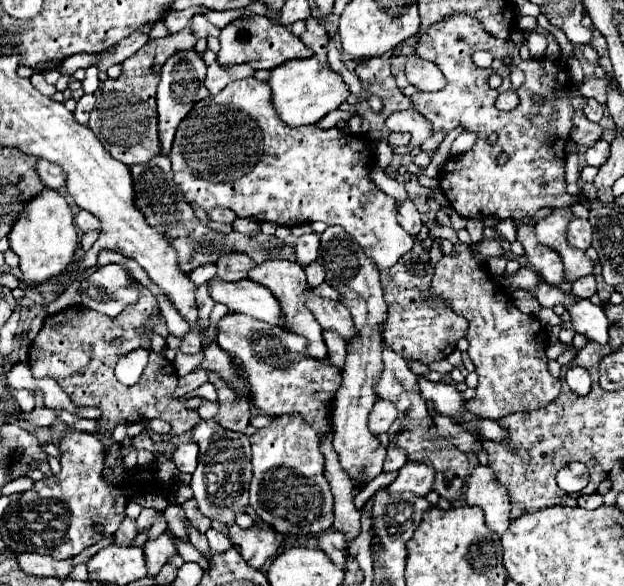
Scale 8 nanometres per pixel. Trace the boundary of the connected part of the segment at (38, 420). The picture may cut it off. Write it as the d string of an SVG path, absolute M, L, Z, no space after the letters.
M35 389L32 391L33 397L36 401L36 409L28 415L24 415L26 421L30 421L34 427L50 427L54 423L54 409L48 409L44 405L40 405L40 401L43 400L42 395L39 395L40 389Z

